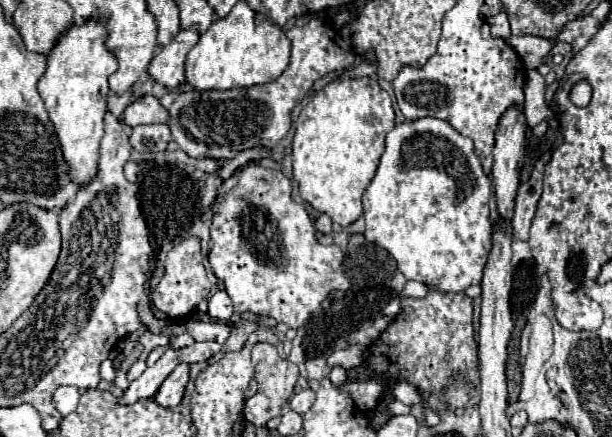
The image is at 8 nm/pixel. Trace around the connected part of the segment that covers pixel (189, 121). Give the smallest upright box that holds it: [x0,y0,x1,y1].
[160,19,354,159]

